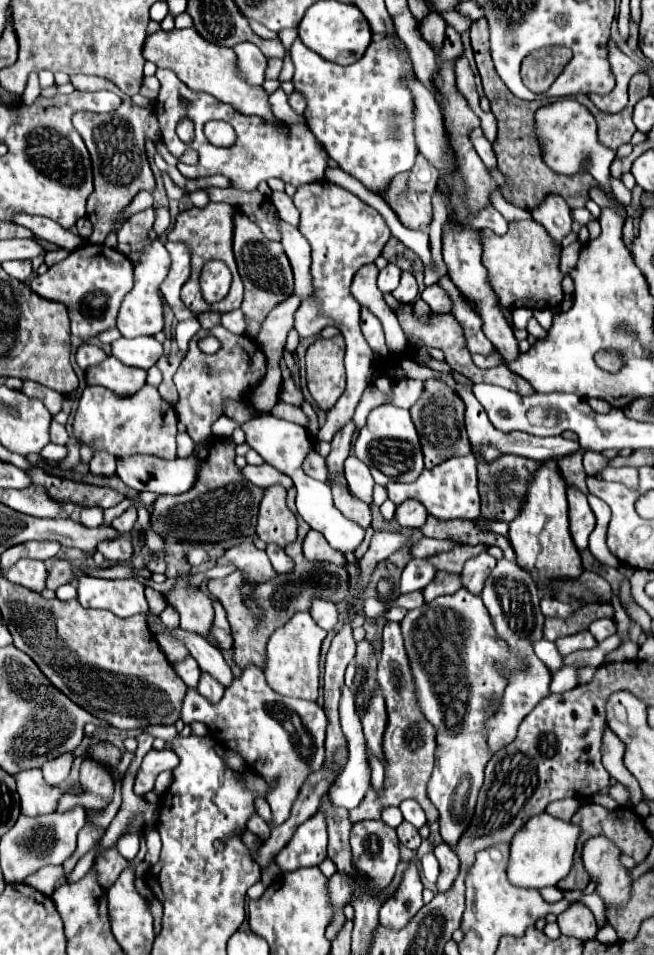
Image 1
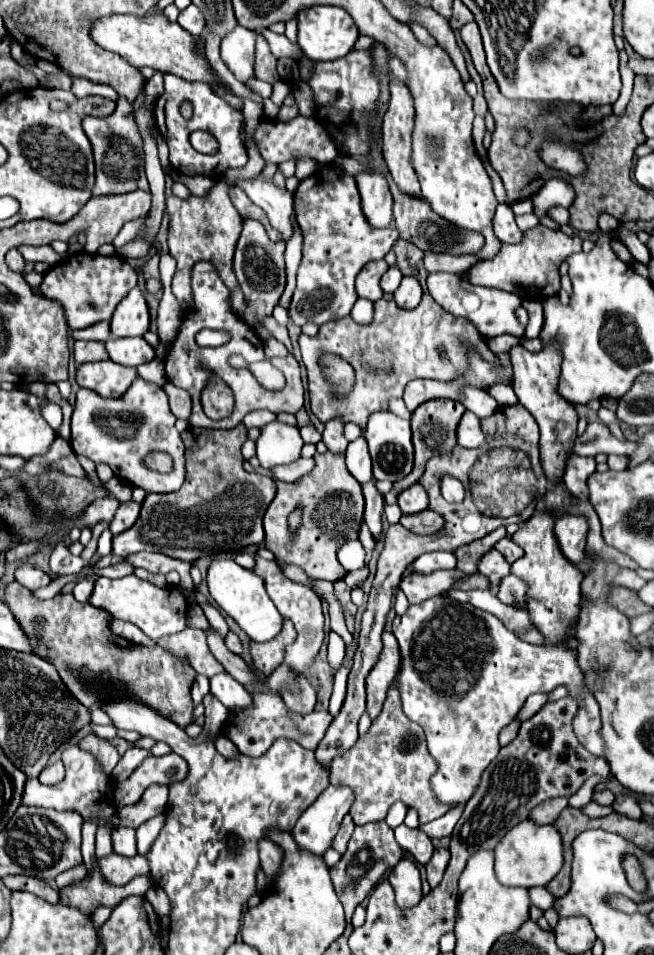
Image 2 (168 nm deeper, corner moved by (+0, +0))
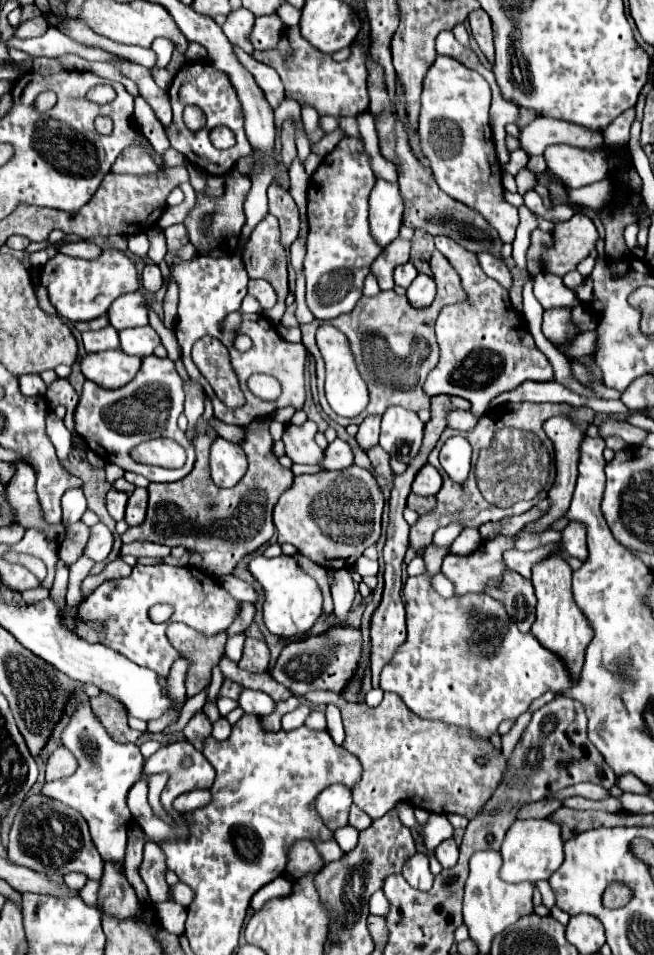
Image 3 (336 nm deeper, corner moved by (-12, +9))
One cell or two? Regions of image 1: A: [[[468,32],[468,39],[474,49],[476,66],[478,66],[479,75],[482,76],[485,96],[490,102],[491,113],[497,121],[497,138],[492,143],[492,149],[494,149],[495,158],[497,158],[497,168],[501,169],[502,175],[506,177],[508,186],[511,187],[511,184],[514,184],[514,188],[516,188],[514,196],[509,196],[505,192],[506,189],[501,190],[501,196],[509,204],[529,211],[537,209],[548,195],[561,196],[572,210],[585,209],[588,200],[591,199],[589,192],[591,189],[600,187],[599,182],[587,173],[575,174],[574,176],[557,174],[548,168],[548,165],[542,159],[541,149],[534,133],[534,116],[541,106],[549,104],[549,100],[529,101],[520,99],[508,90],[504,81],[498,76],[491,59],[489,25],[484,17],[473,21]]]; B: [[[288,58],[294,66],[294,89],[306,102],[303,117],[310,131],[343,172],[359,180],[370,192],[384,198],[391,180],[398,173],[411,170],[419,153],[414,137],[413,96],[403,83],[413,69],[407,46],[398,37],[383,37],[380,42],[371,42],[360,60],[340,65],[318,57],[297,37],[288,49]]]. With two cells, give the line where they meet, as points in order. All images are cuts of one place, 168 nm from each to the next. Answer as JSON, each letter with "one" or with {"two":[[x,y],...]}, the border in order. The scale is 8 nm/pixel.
{"A":"one","B":"one"}

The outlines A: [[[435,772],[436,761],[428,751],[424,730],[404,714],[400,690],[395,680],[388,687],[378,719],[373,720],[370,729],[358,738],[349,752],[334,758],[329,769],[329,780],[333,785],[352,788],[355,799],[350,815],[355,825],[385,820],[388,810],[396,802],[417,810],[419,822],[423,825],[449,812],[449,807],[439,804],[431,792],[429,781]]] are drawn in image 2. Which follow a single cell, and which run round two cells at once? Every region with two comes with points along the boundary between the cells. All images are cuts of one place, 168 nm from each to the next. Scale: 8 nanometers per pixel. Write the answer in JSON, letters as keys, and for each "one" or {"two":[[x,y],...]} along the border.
{"A":"one"}

